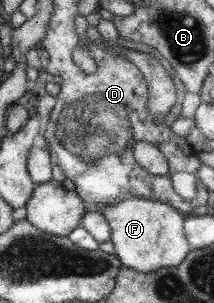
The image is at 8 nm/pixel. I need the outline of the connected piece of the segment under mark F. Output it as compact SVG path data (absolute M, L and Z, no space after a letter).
M131 196L116 205L89 204L89 211L102 213L110 224L114 254L120 258L124 267L148 273L163 267L176 267L190 253L192 247L183 233L186 215L176 211L171 205L143 196Z

